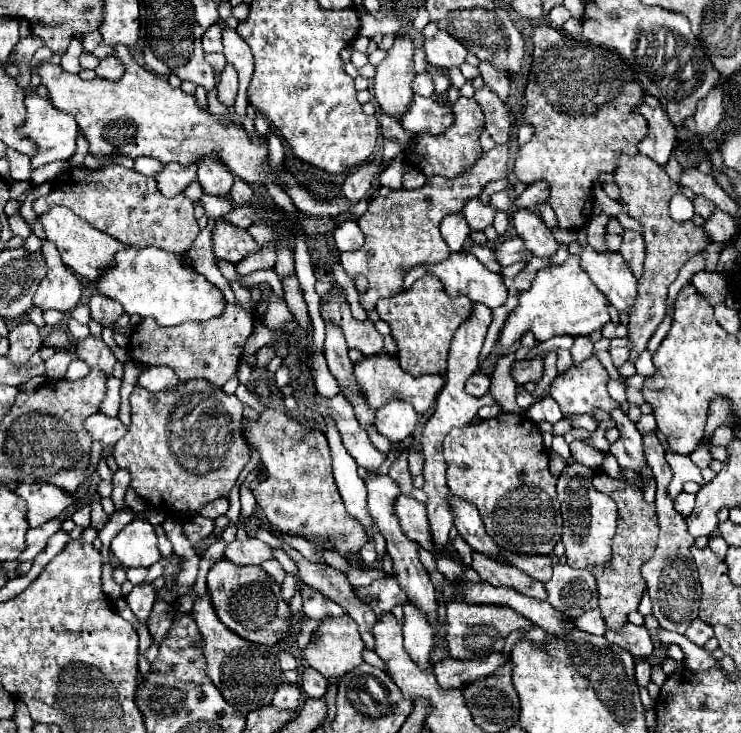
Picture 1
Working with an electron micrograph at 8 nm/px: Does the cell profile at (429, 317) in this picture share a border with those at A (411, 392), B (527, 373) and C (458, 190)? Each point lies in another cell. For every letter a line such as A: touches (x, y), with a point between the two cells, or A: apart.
A: touches (411, 373)
B: apart
C: touches (387, 297)

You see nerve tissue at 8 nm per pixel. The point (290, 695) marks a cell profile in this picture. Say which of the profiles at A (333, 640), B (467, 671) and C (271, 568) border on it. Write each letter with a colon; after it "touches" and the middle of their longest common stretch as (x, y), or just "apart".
A: apart
B: apart
C: apart

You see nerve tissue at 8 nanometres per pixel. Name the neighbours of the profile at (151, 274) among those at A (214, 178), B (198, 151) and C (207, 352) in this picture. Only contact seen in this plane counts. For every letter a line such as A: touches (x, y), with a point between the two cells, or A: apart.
A: apart
B: apart
C: touches (185, 321)

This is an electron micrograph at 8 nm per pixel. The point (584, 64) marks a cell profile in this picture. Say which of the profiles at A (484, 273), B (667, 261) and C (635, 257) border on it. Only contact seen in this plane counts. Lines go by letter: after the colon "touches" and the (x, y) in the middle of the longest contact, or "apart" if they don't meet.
A: apart
B: touches (624, 155)
C: apart

